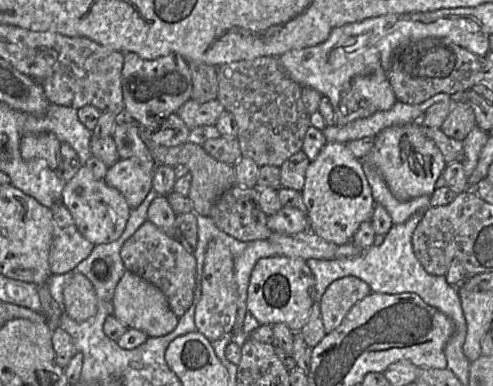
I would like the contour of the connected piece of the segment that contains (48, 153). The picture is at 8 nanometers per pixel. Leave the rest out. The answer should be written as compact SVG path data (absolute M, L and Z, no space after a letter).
M32 133L23 136L19 150L23 160L43 158L54 170L61 161L59 141L51 133Z

